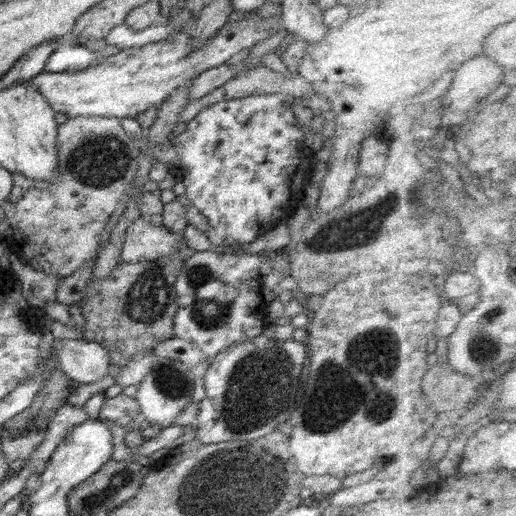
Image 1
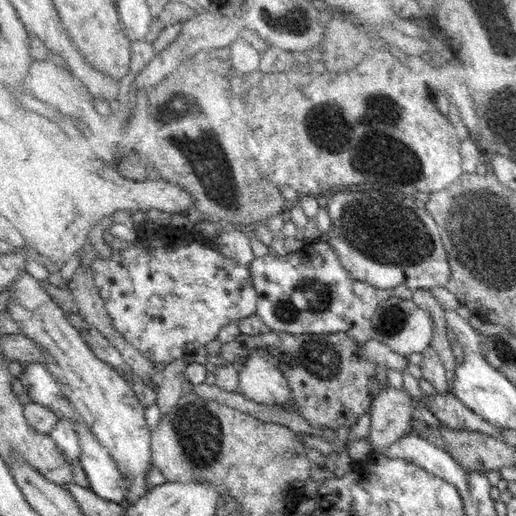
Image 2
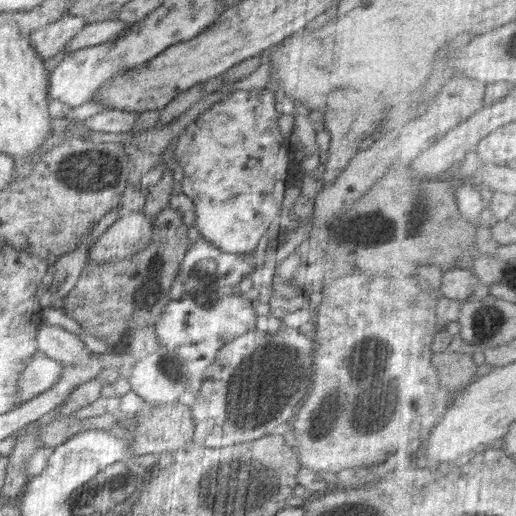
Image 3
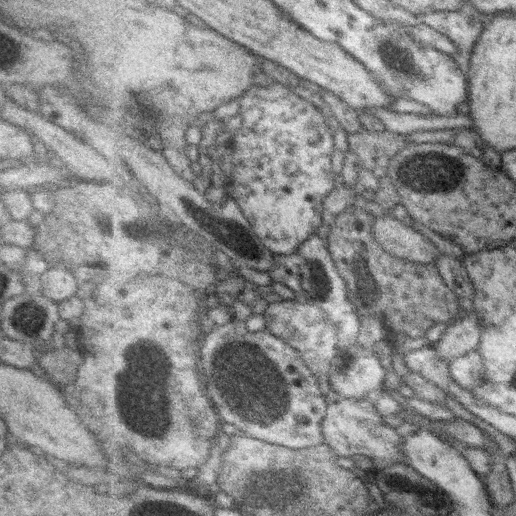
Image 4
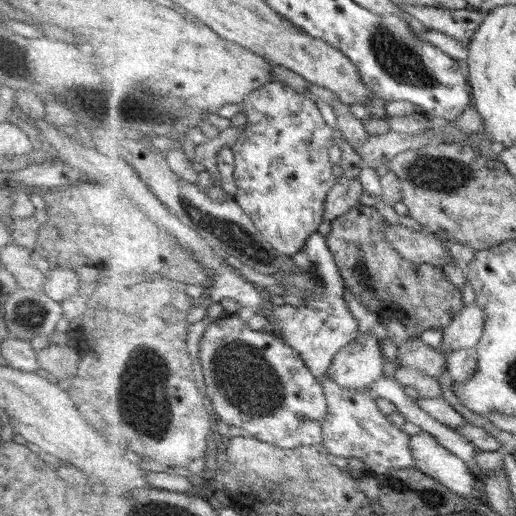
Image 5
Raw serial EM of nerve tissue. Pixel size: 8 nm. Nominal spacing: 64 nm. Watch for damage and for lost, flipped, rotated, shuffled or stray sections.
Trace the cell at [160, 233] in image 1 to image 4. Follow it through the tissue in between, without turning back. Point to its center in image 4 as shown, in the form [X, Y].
[401, 240]

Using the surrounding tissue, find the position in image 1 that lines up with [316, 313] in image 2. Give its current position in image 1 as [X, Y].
[193, 304]

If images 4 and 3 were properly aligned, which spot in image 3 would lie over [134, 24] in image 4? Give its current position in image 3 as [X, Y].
[381, 24]

